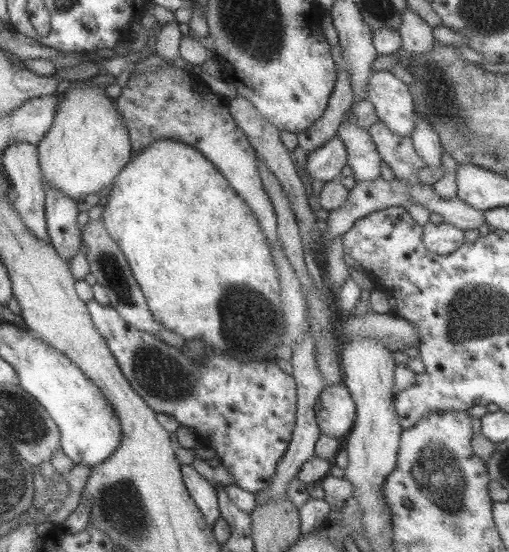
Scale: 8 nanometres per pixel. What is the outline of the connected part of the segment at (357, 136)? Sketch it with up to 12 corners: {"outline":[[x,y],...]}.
{"outline":[[349,113],[337,132],[356,182],[381,177],[383,159],[369,131]]}

